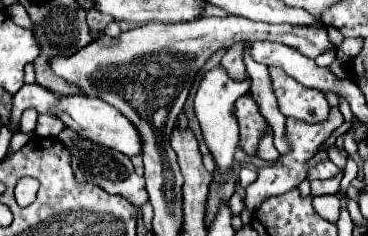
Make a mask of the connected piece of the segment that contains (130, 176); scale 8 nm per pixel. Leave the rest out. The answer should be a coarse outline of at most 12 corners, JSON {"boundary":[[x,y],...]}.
{"boundary":[[68,128],[58,140],[72,154],[78,182],[148,202],[144,178],[128,156]]}

